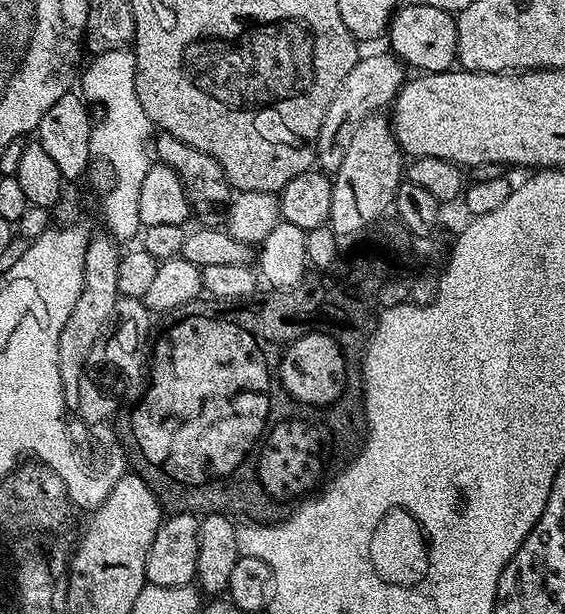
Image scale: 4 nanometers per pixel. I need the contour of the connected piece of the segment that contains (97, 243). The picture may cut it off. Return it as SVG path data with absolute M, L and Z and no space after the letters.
M100 233L88 239L85 248L85 282L81 286L79 300L75 300L75 308L71 308L71 316L67 316L67 324L63 324L63 332L59 332L59 380L66 407L69 408L79 404L79 376L83 376L87 356L95 340L99 340L119 297L119 260L122 251L117 250L118 243L108 233Z

